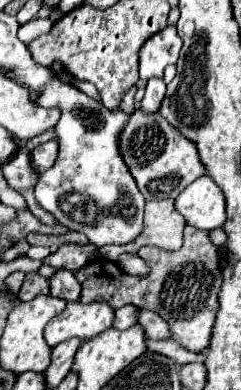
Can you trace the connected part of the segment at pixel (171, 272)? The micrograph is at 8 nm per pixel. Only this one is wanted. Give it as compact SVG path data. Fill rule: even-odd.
M192 225L184 227L184 245L178 251L164 251L158 247L140 247L140 257L150 267L148 275L136 277L124 273L116 263L96 257L84 267L74 271L76 279L82 285L82 303L106 299L114 309L133 304L156 311L162 319L170 323L172 339L184 345L186 349L200 353L210 345L214 319L218 313L218 291L222 283L220 271L220 249L208 239L206 233L194 229Z

